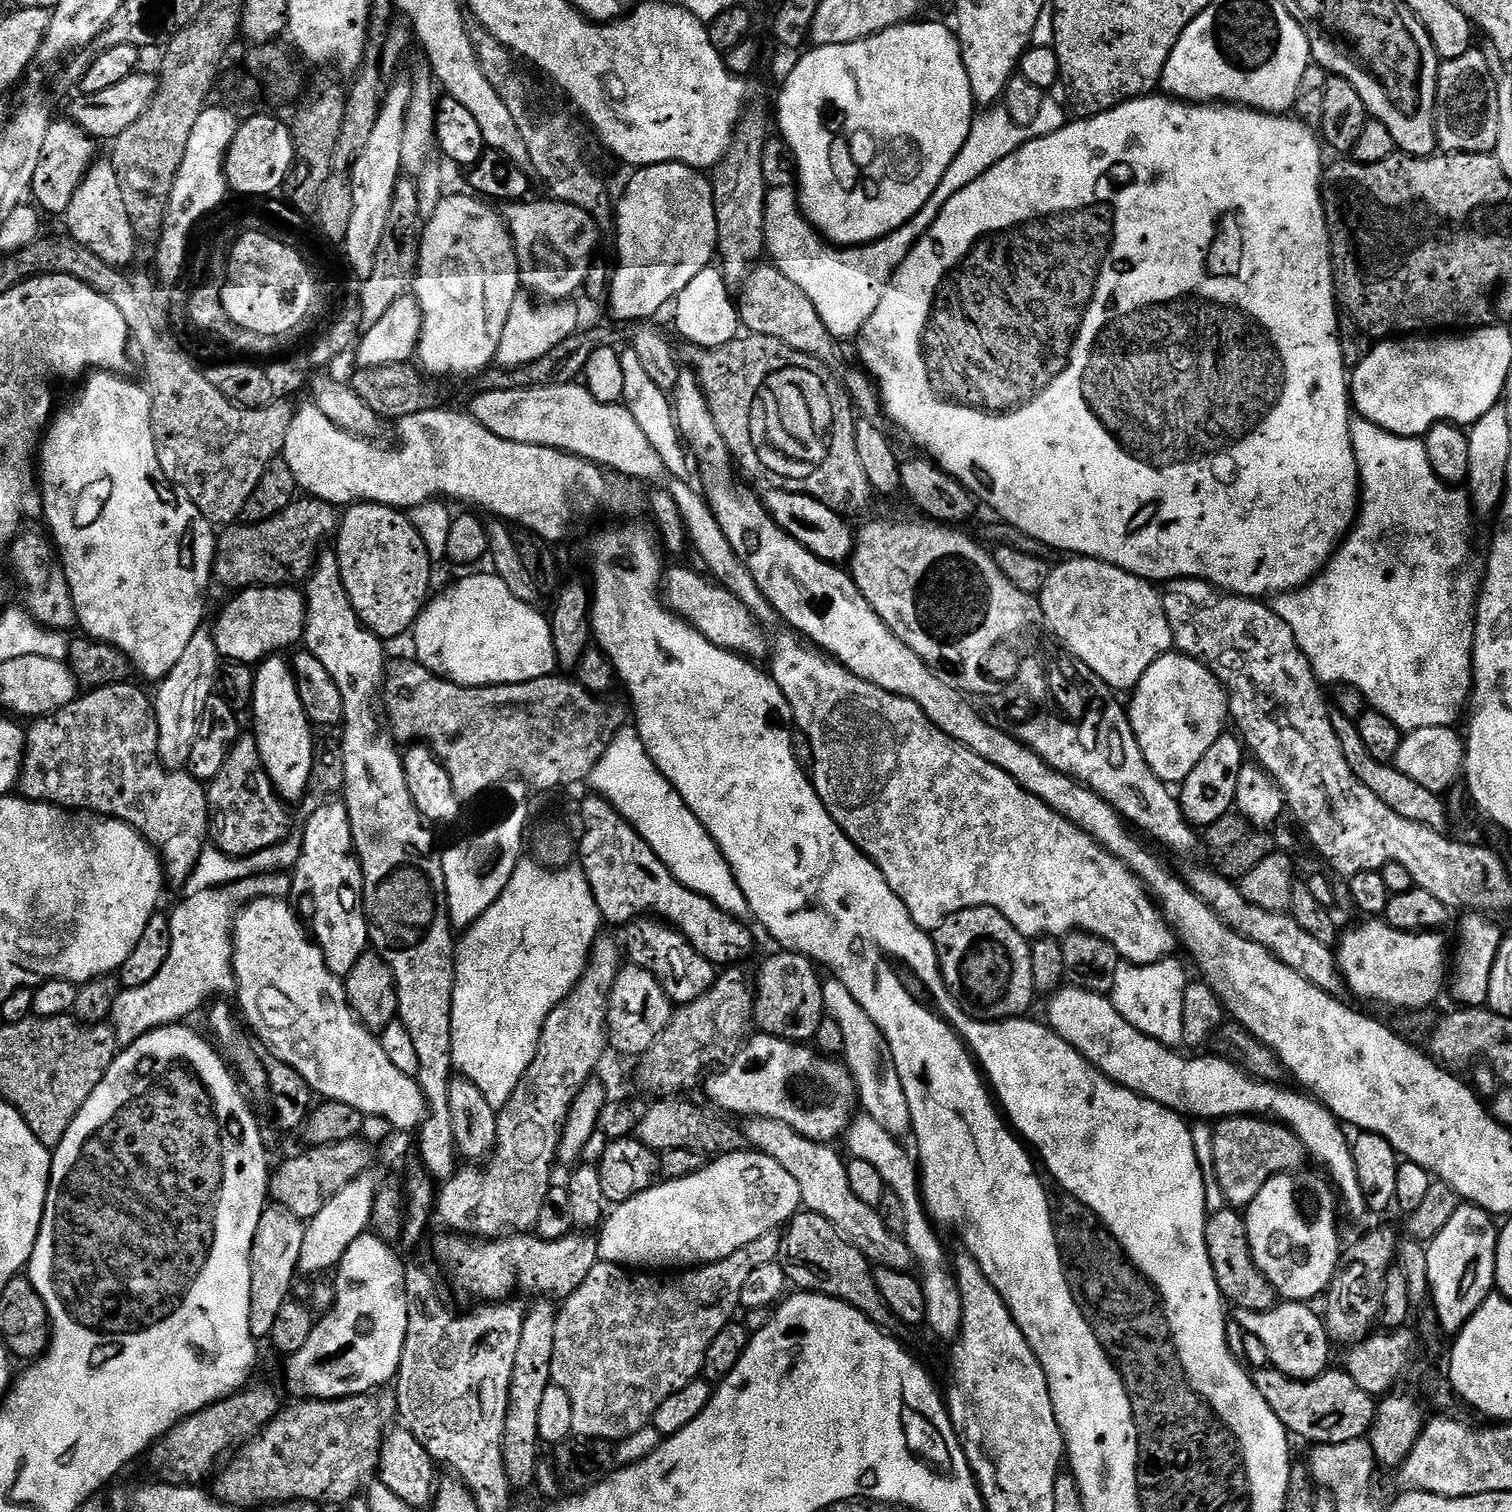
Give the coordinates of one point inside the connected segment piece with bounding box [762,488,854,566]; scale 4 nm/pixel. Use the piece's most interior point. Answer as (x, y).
(824, 532)

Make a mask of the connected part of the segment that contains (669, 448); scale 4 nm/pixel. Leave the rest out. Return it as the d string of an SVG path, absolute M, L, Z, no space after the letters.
M621 351L619 355L623 385L625 387L622 399L624 407L630 410L630 414L634 414L634 422L638 422L638 426L642 429L642 434L650 442L650 446L657 451L668 472L677 480L686 480L690 472L686 460L686 458L688 459L688 454L679 434L679 429L675 424L669 395L665 392L665 389L658 387L649 374L646 373L636 351Z

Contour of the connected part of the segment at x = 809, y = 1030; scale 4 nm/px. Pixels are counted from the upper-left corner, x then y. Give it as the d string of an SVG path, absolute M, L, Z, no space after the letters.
M776 950L773 956L768 956L760 964L756 976L754 972L754 999L752 1002L752 1019L755 1027L765 1036L776 1036L779 1040L793 1042L808 1042L816 1032L816 1008L818 1012L818 980L813 961L803 956L801 952Z

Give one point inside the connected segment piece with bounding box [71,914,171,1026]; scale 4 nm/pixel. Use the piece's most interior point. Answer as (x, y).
(94, 999)

